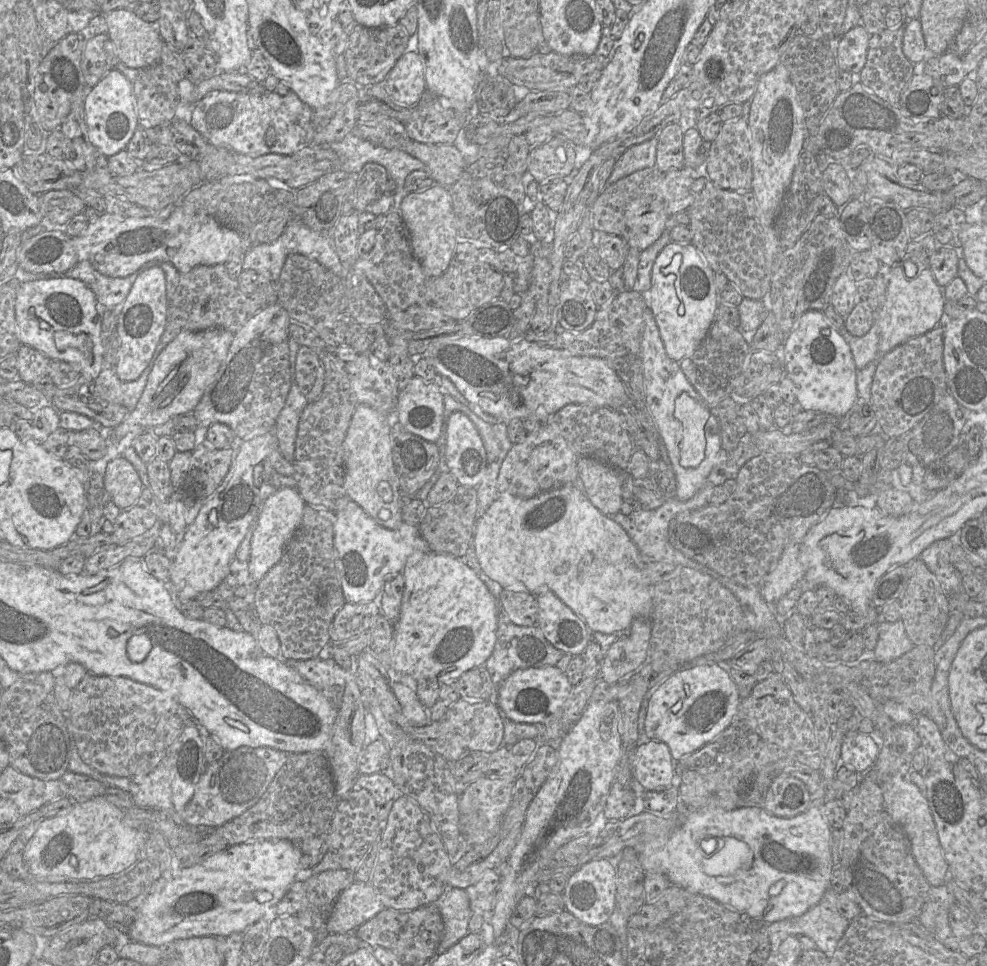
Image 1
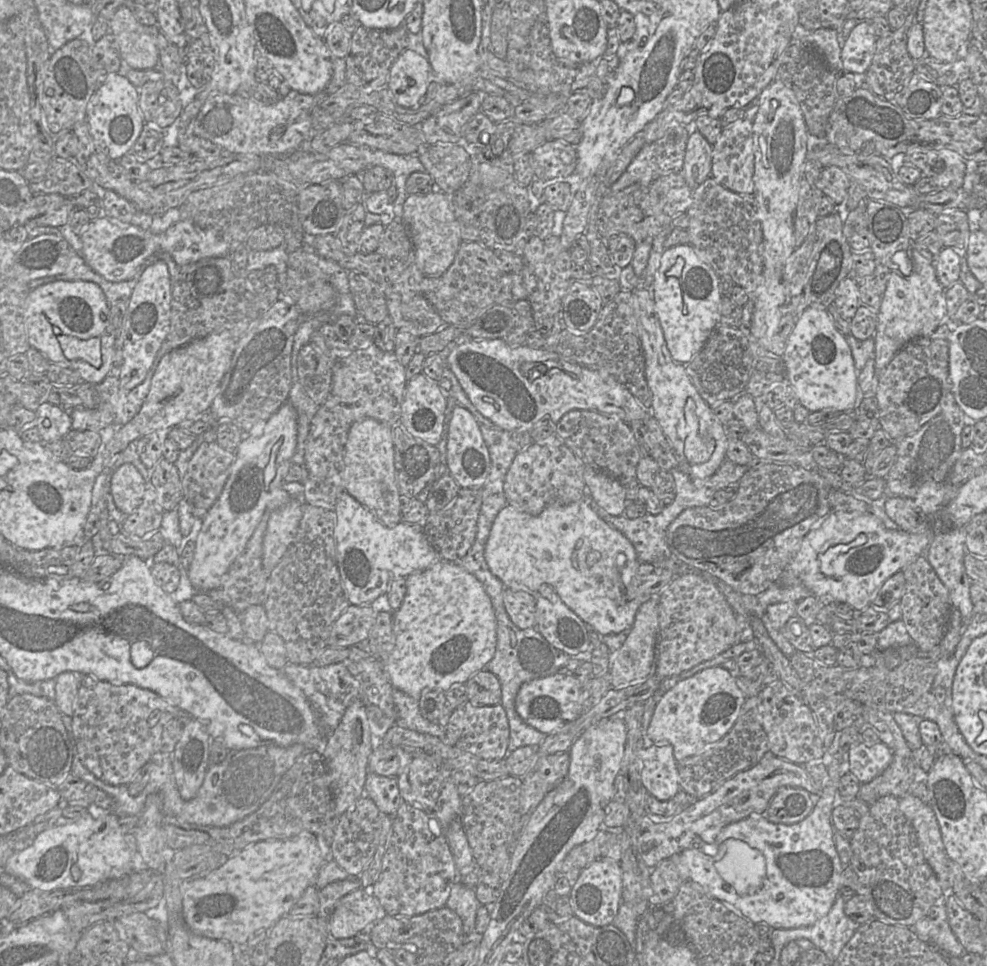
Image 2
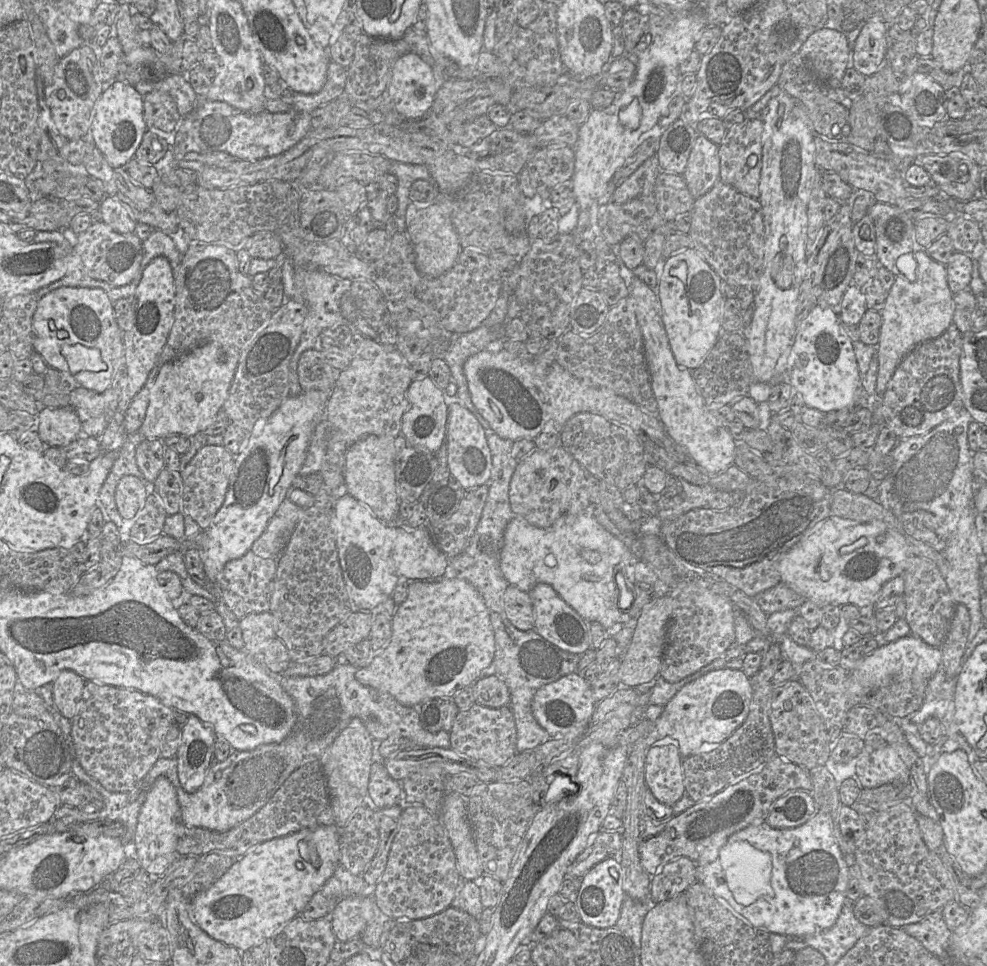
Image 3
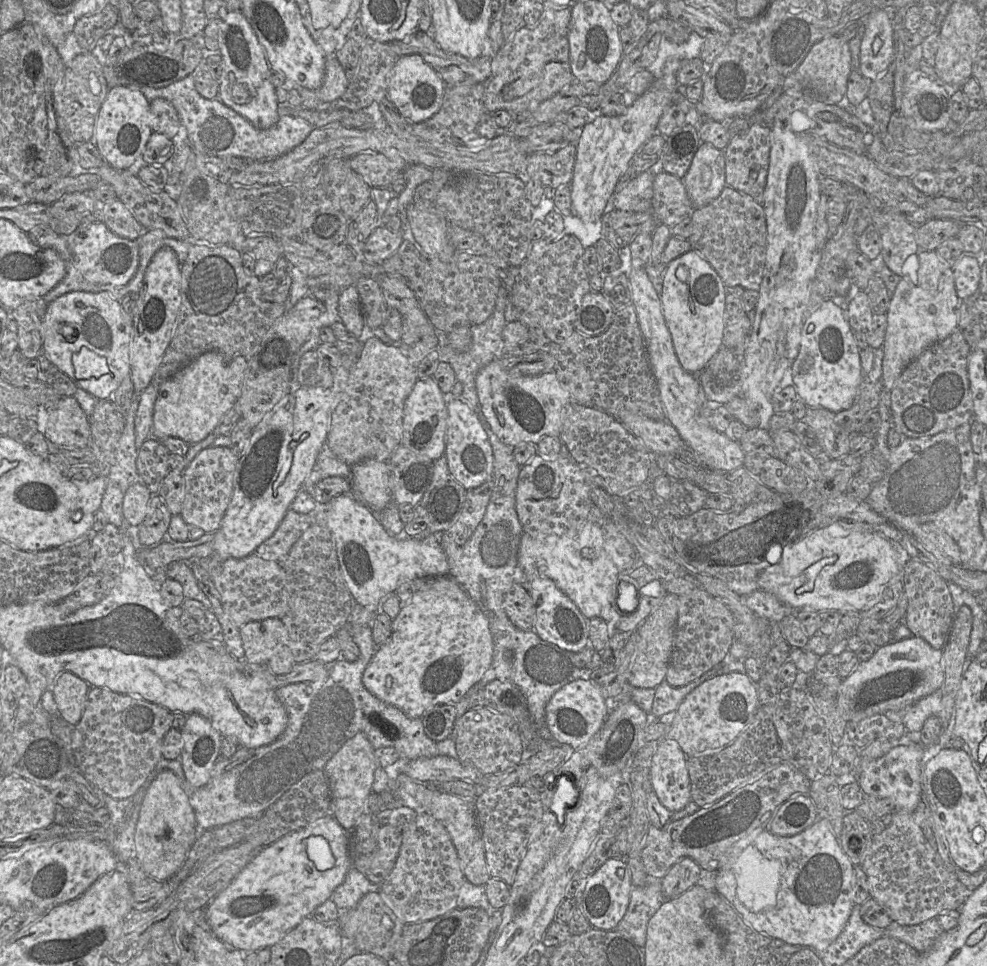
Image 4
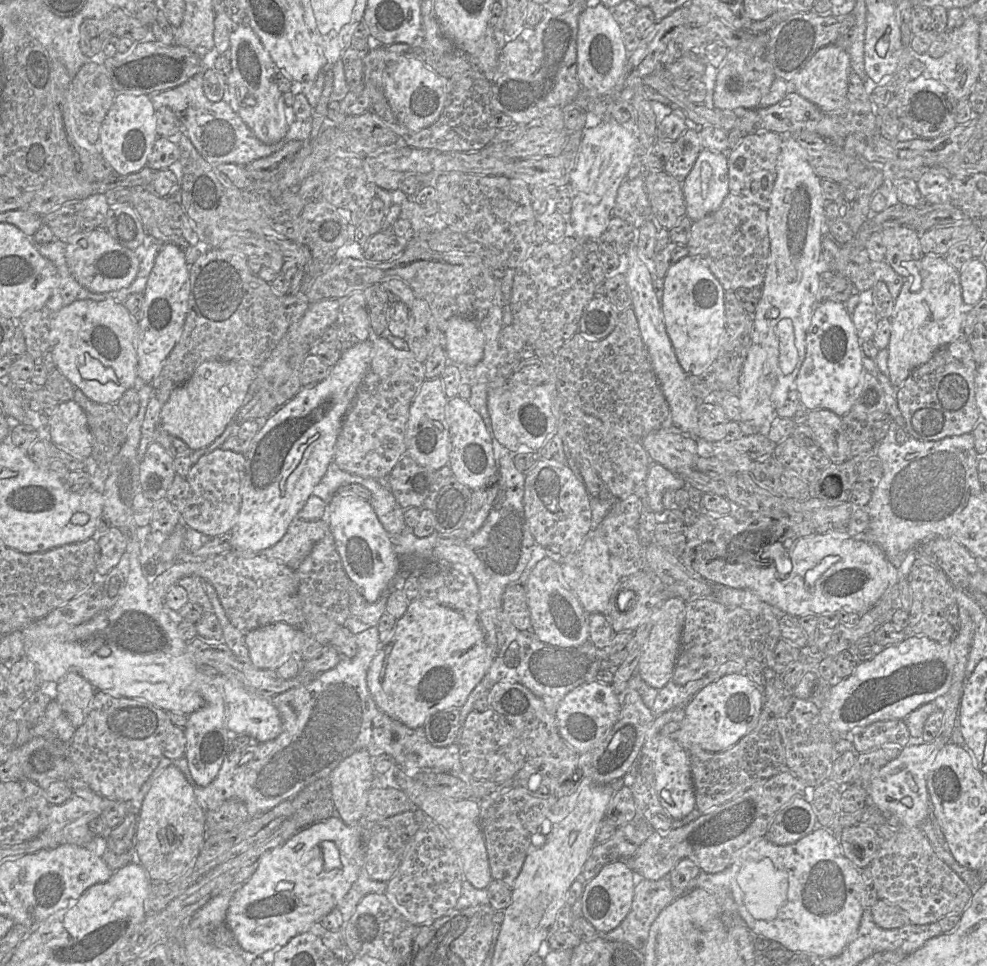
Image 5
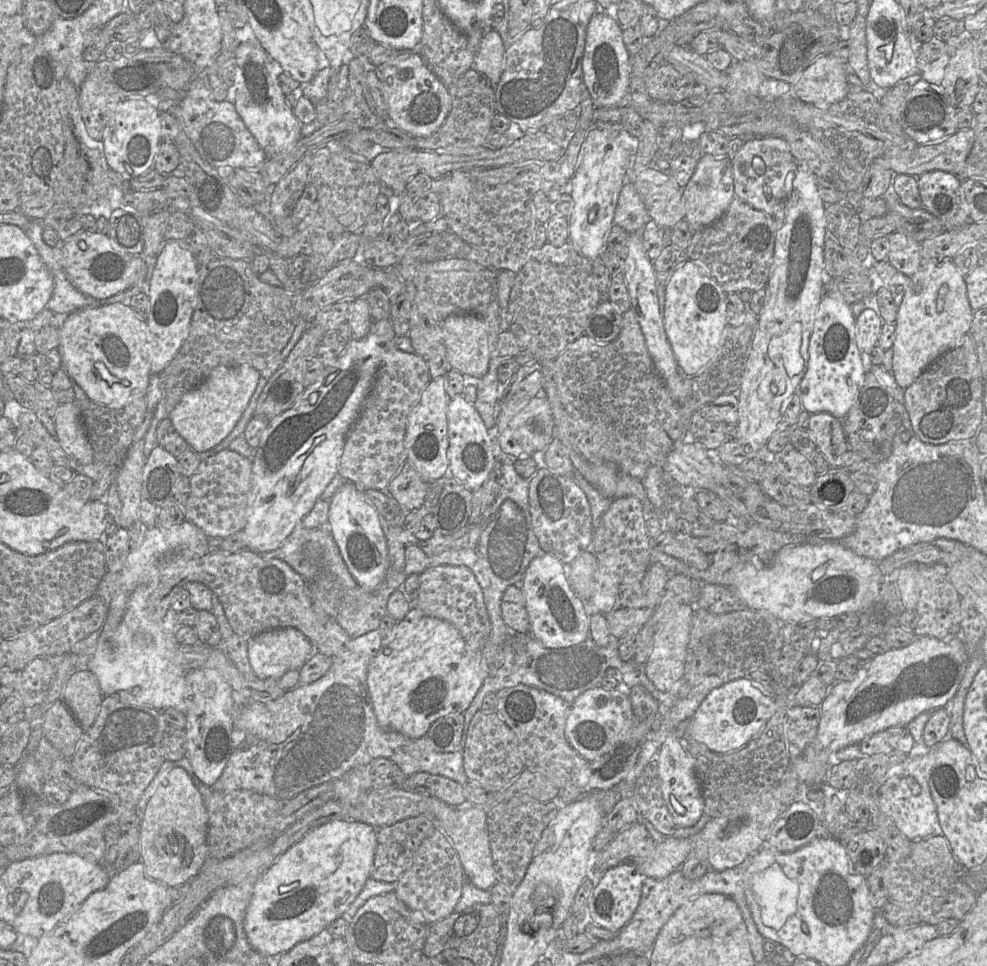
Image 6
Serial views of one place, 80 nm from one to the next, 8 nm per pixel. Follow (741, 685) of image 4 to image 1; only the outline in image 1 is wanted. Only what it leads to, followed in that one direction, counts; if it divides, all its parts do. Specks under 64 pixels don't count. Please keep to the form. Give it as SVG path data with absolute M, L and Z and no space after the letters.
M706 663L670 675L653 692L644 724L649 739L668 745L675 761L717 738L737 714L742 698L728 671Z

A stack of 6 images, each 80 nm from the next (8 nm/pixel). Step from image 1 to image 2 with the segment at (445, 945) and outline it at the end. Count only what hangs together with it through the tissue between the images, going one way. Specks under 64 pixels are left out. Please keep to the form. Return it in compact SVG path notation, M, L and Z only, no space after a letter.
M459 882L452 887L445 905L460 917L463 932L468 937L474 937L476 913L480 906L475 888L467 887Z

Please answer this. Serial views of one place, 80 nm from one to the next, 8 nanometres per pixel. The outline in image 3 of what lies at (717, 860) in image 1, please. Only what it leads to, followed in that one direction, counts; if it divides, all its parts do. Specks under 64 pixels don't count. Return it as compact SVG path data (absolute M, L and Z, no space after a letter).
M747 841L727 842L718 860L735 900L744 906L754 903L771 888L772 858Z

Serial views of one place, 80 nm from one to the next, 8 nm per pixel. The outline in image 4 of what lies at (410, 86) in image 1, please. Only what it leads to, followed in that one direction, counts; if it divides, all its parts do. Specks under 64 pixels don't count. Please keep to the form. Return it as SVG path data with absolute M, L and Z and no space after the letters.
M409 54L398 58L392 68L387 98L398 113L412 123L420 123L430 119L441 108L446 84L438 73L419 54Z

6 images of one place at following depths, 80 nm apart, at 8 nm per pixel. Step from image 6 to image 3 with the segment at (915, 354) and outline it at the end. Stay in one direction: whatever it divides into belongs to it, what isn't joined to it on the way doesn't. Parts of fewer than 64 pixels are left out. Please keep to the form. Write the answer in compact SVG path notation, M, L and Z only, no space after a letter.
M920 247L913 256L904 255L898 259L901 274L896 276L881 311L882 322L876 346L878 373L875 395L882 396L895 369L914 347L939 337L952 324L953 293L948 286L946 265L932 259Z

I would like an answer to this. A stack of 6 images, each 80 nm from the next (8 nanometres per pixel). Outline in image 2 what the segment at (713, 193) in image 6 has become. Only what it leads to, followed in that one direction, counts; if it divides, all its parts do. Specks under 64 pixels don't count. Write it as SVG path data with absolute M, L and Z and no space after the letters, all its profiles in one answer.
M692 129L686 145L681 170L687 185L693 190L711 176L712 145L697 130Z

